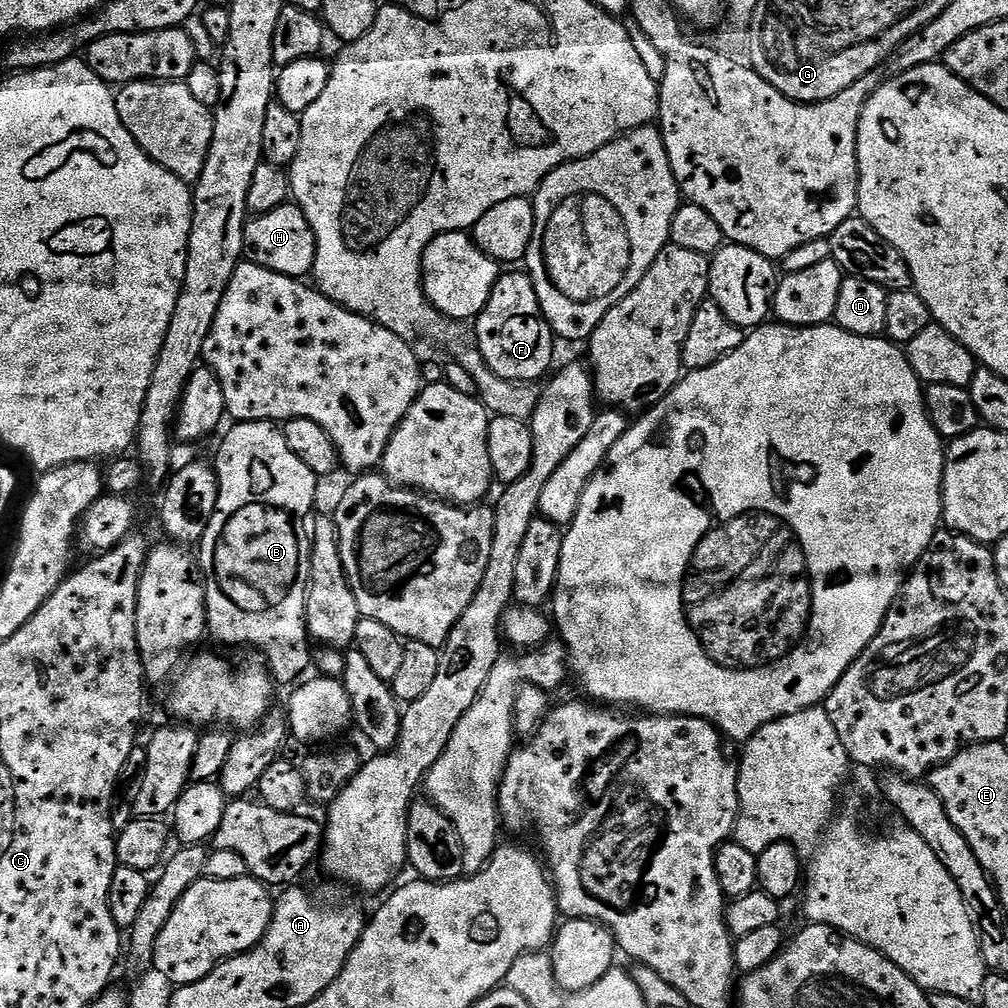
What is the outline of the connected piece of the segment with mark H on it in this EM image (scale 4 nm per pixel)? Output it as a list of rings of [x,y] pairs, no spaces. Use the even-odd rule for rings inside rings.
[[[289,202],[278,206],[278,210],[252,216],[244,226],[244,256],[251,263],[283,276],[307,277],[316,261],[316,239],[299,204]]]

